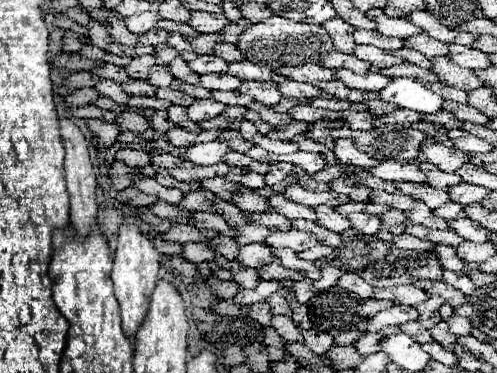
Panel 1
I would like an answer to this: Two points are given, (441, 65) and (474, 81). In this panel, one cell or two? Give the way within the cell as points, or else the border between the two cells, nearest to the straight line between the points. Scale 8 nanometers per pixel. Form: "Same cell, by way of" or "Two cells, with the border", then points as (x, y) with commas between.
Same cell, by way of (458, 76)

